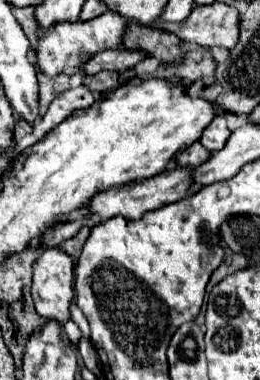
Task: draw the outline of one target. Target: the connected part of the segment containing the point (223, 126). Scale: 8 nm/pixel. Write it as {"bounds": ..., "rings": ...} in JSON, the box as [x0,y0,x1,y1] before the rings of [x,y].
{"bounds":[199,115,231,151],"rings":[[[217,115],[203,131],[199,143],[207,149],[207,151],[219,151],[223,149],[223,145],[227,143],[231,131],[227,129],[227,121],[223,115]]]}

